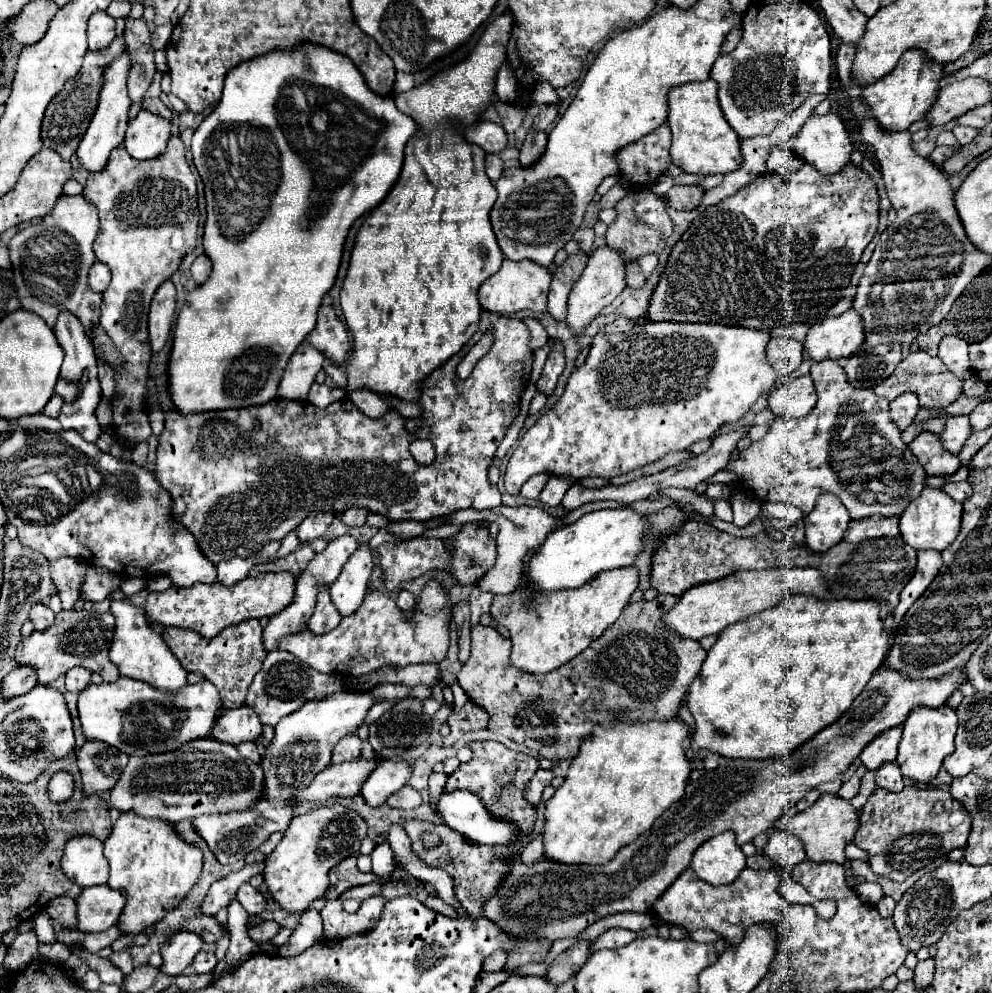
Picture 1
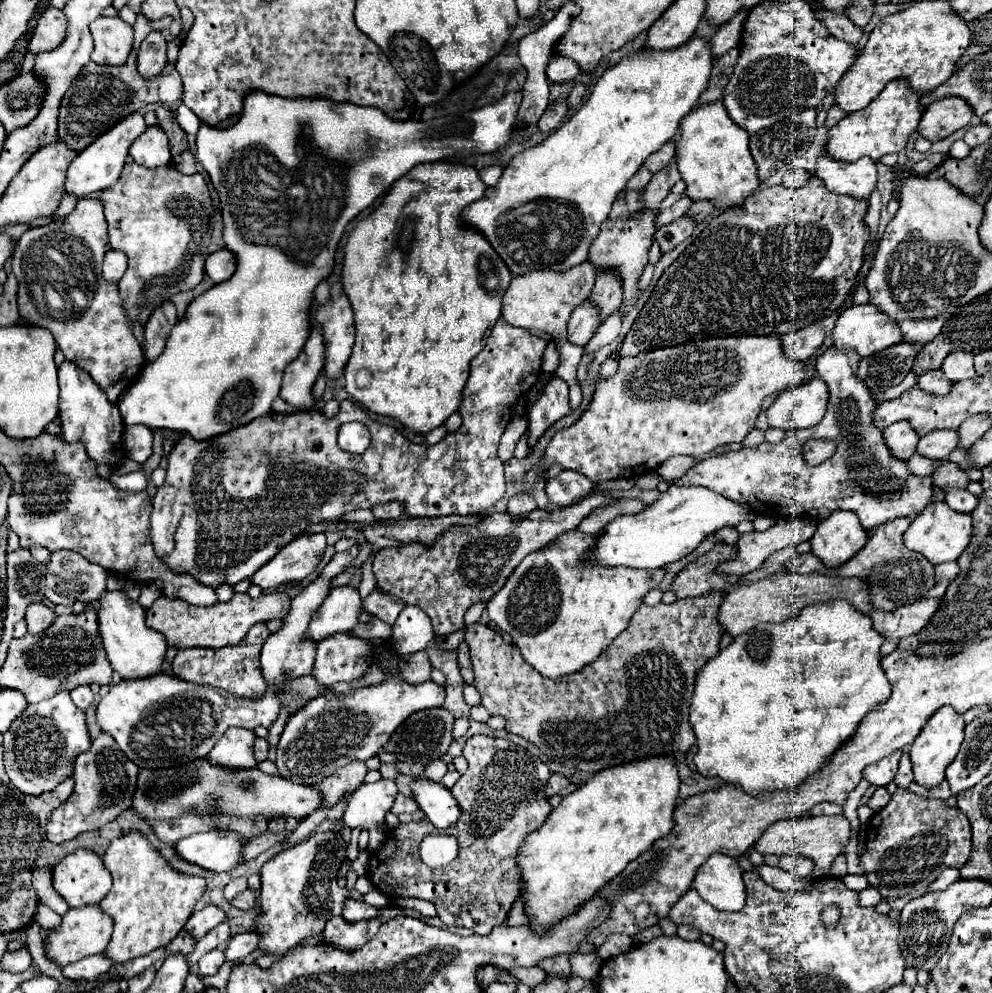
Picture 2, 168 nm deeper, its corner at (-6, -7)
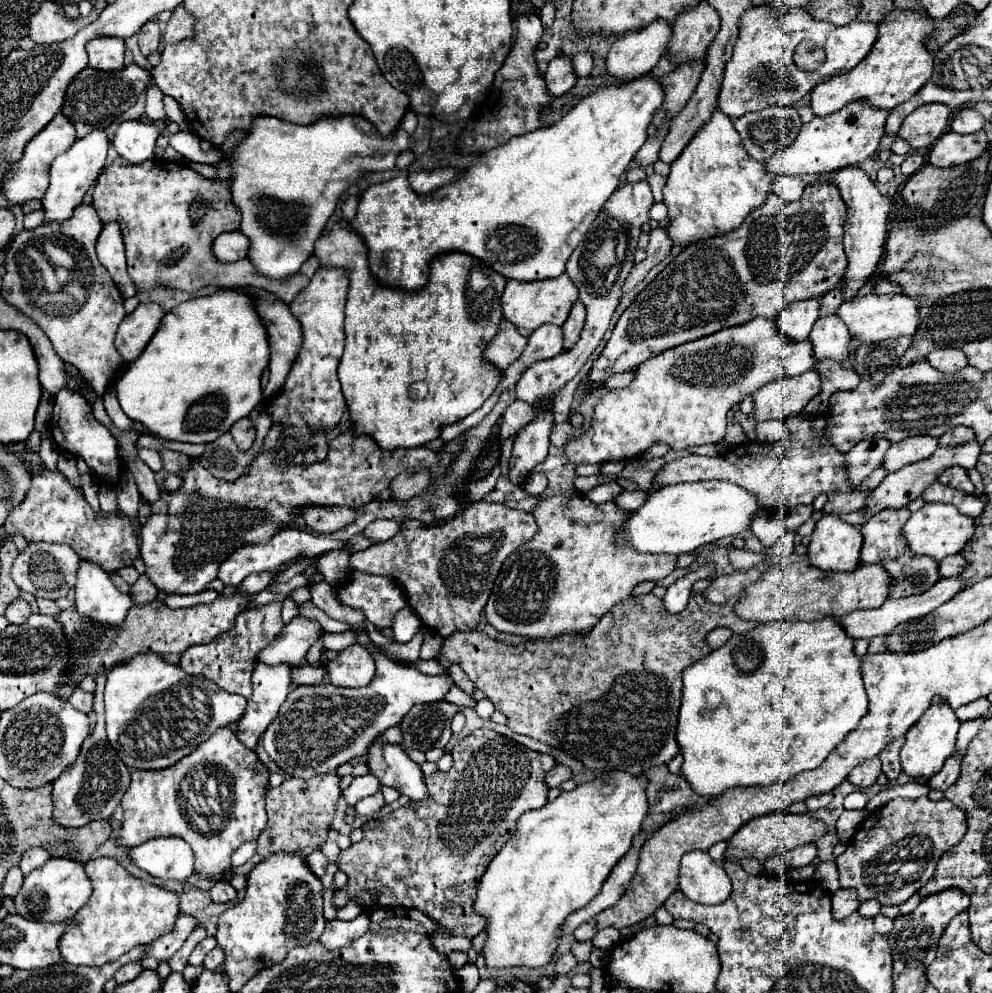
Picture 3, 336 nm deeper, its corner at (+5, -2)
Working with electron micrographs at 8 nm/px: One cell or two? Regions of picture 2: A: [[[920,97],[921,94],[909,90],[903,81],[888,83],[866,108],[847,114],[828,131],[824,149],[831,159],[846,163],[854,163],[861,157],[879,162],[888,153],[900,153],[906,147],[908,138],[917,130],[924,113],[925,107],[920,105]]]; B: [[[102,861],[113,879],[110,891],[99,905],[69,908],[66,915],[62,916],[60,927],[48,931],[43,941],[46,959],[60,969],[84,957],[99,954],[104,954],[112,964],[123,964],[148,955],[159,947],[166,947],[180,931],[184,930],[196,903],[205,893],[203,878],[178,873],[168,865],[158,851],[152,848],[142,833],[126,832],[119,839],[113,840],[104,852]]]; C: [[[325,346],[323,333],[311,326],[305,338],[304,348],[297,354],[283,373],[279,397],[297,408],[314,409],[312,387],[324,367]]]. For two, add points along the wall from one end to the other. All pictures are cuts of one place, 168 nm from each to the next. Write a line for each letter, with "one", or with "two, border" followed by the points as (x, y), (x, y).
A: one
B: two, border (99, 905), (98, 907), (112, 921), (111, 936), (104, 947), (103, 953)
C: one

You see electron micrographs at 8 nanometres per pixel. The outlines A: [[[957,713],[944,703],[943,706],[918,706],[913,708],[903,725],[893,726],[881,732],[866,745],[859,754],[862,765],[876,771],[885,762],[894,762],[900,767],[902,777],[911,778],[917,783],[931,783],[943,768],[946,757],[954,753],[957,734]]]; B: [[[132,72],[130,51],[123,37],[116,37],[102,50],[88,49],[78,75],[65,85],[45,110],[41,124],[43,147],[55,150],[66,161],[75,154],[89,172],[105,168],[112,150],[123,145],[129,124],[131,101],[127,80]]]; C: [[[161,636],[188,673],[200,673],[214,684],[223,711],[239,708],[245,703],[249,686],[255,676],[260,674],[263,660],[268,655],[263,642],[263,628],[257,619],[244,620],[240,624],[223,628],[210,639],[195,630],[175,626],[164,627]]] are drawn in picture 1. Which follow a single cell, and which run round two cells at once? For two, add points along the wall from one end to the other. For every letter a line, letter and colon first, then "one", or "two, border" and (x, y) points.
A: two, border (903, 725), (899, 743), (896, 760)
B: two, border (126, 46), (101, 71), (102, 83), (97, 92), (94, 111), (76, 146), (75, 153)
C: one

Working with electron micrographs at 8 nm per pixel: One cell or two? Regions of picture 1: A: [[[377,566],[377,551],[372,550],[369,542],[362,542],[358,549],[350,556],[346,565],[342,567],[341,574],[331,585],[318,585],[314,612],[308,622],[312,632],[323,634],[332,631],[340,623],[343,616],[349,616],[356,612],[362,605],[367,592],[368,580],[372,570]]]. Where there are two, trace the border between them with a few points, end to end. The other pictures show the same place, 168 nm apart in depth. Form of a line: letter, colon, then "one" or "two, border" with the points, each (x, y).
A: two, border (329, 585), (333, 604), (342, 616)

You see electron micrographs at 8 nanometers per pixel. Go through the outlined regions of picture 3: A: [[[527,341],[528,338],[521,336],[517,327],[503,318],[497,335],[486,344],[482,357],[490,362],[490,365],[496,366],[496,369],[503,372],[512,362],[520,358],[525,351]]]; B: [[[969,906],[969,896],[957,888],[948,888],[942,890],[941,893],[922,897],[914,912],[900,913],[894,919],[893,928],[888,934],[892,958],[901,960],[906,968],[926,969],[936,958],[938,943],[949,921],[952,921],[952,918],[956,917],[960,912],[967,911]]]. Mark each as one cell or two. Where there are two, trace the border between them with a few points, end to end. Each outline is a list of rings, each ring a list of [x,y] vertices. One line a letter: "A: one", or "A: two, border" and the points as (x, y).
A: one
B: one

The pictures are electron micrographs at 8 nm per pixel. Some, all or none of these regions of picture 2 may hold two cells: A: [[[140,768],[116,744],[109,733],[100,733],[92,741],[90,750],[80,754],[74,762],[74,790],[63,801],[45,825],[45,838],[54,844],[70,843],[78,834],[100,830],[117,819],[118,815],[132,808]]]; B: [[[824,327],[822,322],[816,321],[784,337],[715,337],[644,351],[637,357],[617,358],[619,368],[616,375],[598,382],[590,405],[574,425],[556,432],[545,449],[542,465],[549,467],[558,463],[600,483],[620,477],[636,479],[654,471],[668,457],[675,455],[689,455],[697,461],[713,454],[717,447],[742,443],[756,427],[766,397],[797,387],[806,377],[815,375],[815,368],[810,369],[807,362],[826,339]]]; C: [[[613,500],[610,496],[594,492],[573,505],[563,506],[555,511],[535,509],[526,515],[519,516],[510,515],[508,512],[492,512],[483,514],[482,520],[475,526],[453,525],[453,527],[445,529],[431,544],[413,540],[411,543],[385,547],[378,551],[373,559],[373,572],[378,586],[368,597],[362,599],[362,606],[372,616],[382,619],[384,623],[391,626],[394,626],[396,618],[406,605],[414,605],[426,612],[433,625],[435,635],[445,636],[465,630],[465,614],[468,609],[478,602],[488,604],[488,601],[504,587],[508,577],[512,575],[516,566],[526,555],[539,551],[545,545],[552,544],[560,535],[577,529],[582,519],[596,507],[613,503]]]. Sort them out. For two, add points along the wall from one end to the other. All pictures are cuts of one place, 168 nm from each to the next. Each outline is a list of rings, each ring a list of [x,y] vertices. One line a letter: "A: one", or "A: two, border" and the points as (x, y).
A: one
B: two, border (781, 337), (783, 351), (791, 358), (806, 362)
C: two, border (377, 587), (399, 597), (405, 605)

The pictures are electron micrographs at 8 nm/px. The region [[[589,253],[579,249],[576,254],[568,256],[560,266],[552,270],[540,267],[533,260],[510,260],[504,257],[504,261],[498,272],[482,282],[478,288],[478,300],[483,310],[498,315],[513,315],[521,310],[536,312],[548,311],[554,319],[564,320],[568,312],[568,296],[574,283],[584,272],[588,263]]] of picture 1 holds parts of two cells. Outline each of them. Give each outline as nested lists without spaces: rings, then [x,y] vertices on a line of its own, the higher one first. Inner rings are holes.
[[[579,249],[576,254],[568,256],[560,266],[552,268],[550,289],[547,296],[547,311],[556,320],[567,318],[568,296],[574,283],[584,272],[589,253]]]
[[[533,260],[504,261],[498,272],[482,282],[478,288],[478,300],[483,310],[498,315],[513,315],[521,310],[547,311],[547,296],[552,280],[551,270],[540,267]]]

